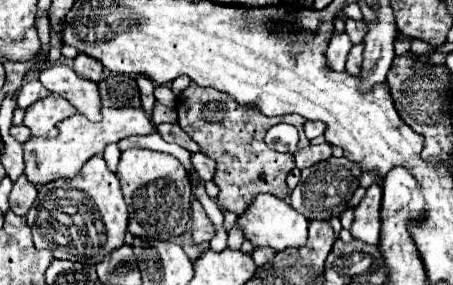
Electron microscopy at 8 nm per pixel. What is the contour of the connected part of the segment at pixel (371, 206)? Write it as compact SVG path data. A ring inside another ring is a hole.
M371 185L361 199L361 203L355 207L353 213L353 225L351 225L351 235L357 241L377 245L379 243L379 233L381 233L381 187Z

